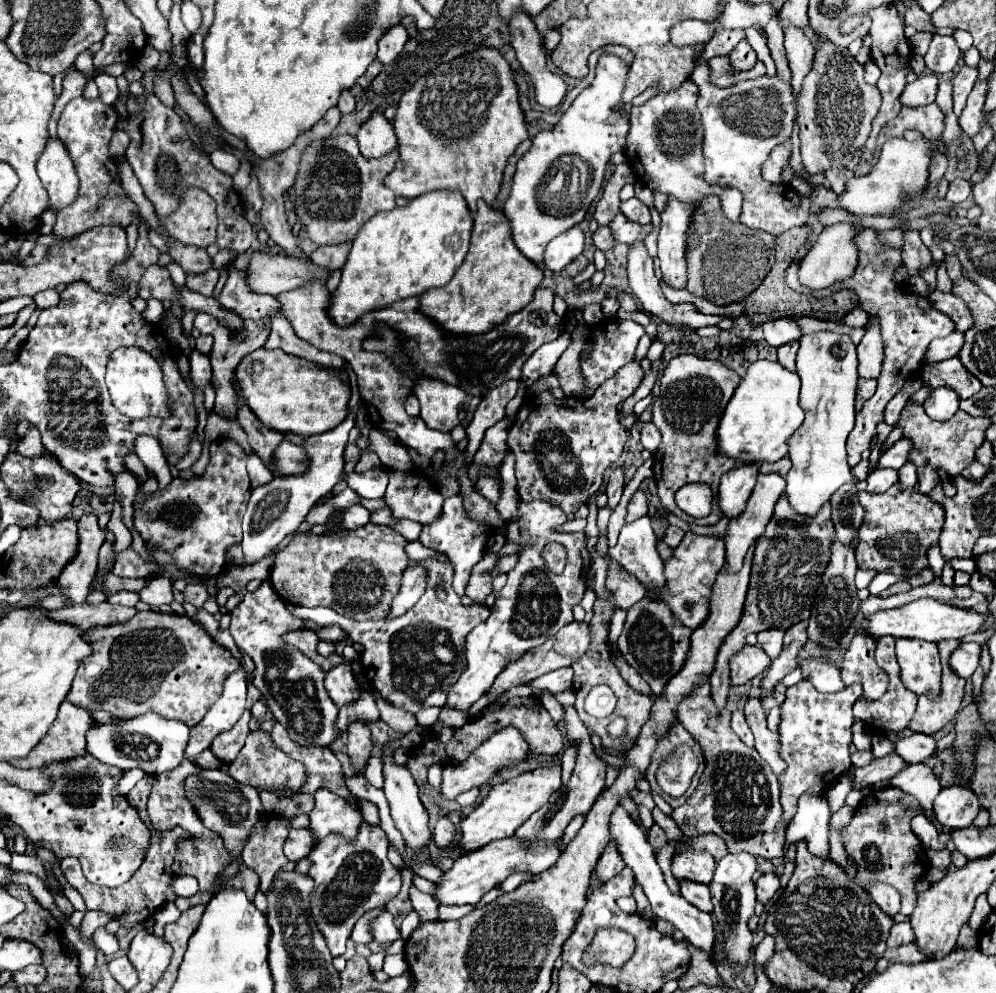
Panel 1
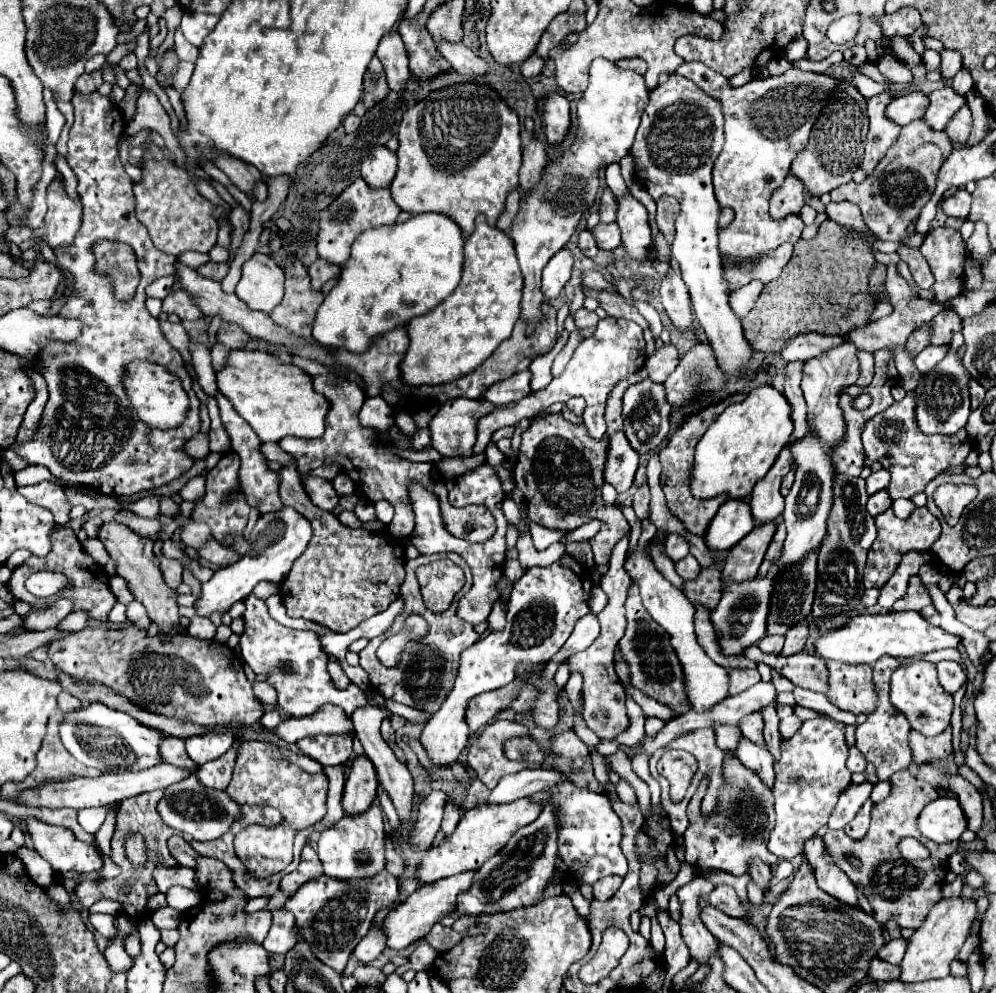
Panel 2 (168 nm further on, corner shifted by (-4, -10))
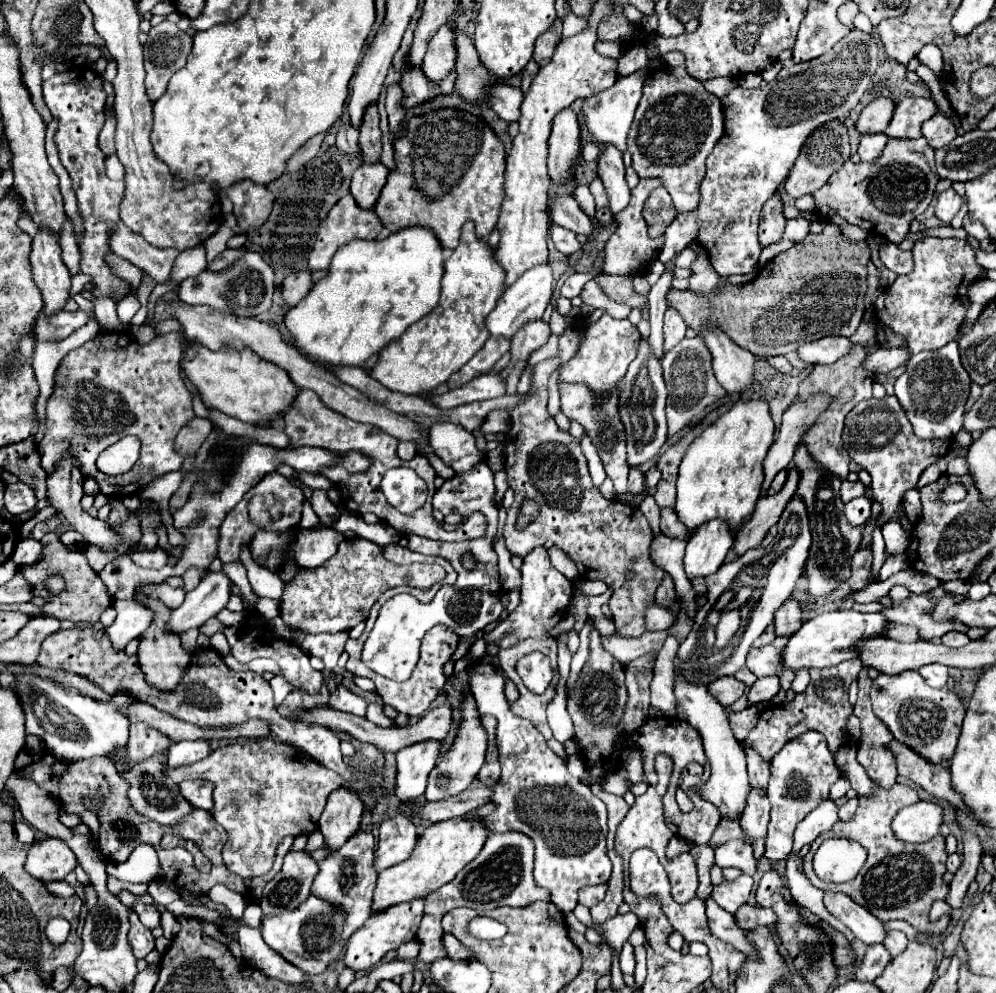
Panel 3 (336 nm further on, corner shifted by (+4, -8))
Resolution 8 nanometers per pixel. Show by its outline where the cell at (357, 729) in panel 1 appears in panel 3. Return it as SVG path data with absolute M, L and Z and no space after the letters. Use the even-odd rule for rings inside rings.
M338 788L328 796L328 804L320 816L320 832L324 834L324 842L328 848L340 848L348 836L356 834L360 828L360 818L364 812L364 804L356 790Z

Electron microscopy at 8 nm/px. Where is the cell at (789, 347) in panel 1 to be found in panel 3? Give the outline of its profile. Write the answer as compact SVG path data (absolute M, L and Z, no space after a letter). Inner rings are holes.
M804 440L796 448L794 466L800 472L798 494L806 502L808 516L810 516L810 530L812 530L812 546L810 546L810 556L806 562L806 576L810 584L808 594L810 596L830 596L840 586L840 582L848 580L850 576L848 564L852 562L852 556L856 548L860 546L864 528L848 524L844 516L844 502L840 500L842 480L838 476L832 476L832 472L824 472L824 468L820 468L812 460Z

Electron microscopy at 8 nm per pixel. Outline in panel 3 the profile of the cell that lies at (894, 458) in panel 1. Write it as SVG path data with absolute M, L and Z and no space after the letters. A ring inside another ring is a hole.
M844 480L842 490L840 490L840 498L842 498L842 502L850 502L852 498L864 496L866 490L868 490L868 488L866 488L860 480L858 480L858 482L848 482L848 480Z

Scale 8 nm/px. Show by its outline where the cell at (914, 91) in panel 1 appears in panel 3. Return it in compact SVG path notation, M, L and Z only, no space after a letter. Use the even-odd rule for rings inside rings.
M874 98L856 120L856 130L860 134L884 132L884 128L888 126L888 120L892 120L894 108L896 108L896 102L892 98Z

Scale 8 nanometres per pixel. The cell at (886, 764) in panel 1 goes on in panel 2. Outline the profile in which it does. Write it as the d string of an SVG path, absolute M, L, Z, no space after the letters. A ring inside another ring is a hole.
M864 782L860 786L848 786L848 790L844 790L844 794L840 794L840 800L836 804L836 808L832 810L830 818L828 818L828 828L830 830L842 830L860 810L860 806L870 798L872 792L872 784Z

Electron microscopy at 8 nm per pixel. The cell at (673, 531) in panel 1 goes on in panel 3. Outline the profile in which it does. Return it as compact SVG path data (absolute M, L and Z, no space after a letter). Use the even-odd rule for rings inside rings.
M664 508L664 510L662 510L660 530L662 530L668 538L676 538L676 540L684 540L684 542L690 538L690 536L684 536L684 524L680 524L680 522L676 520L674 510L670 510L670 508Z

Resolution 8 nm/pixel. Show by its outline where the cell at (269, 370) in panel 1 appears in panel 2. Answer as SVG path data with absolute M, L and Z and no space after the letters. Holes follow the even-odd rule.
M230 350L226 364L216 370L216 384L262 442L280 442L284 436L320 438L324 434L328 402L312 390L312 378L296 366L284 366L258 350Z

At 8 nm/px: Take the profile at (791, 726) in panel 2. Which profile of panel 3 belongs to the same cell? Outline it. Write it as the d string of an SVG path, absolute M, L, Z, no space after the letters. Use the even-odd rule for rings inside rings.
M854 658L844 664L838 664L834 668L810 668L810 684L804 694L796 694L796 698L782 706L766 706L758 718L758 724L748 734L744 744L754 746L764 758L772 758L788 740L804 734L806 730L818 730L826 736L828 746L832 752L836 752L842 744L848 742L848 738L838 738L844 734L844 720L852 714L852 706L848 702L848 688L854 680L858 680L858 672L862 670L862 660Z

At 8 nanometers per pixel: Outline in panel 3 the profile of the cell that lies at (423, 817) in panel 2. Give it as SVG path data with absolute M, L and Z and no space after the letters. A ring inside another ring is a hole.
M396 814L394 818L384 820L380 828L382 828L380 844L376 850L376 870L378 872L408 860L418 840L414 816L408 816L408 814Z

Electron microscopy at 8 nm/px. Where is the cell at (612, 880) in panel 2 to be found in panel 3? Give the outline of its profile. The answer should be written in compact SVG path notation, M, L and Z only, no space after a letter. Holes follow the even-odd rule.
M596 884L596 886L582 888L580 896L578 896L578 902L584 904L584 906L588 906L588 908L592 908L594 904L598 904L606 896L606 890L608 890L606 884Z

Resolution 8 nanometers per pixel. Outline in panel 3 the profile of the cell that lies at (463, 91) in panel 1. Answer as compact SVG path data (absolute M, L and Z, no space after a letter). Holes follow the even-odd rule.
M438 108L424 116L412 116L404 128L404 134L394 140L394 162L396 168L390 172L374 208L382 224L392 232L406 226L426 226L440 236L444 248L454 250L460 240L460 228L466 220L474 220L476 234L480 238L486 238L494 230L504 198L502 184L506 152L504 142L482 118L456 108Z

